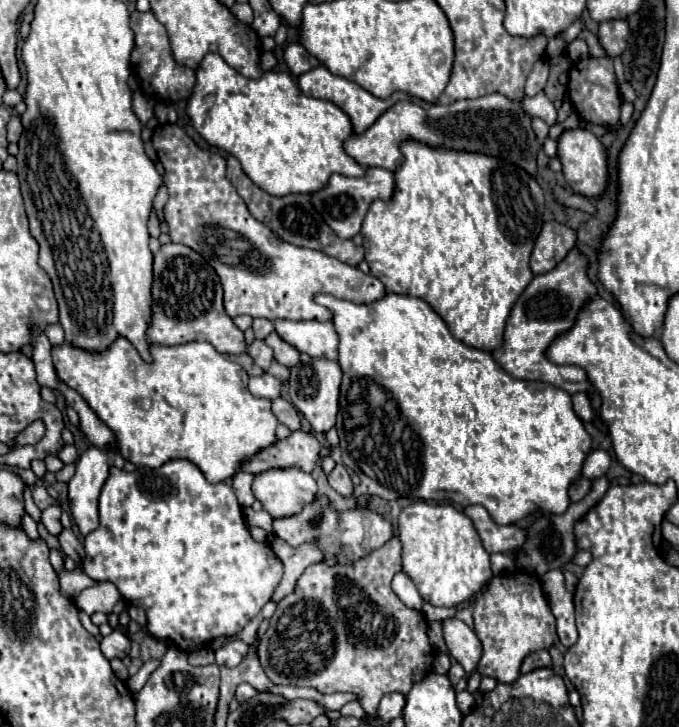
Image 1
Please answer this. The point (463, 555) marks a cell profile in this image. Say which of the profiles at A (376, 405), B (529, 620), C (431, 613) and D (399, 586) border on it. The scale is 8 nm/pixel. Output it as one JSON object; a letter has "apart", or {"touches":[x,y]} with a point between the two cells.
{"A":{"touches":[432,501]},"B":{"touches":[485,585]},"C":{"touches":[446,606]},"D":{"touches":[415,585]}}

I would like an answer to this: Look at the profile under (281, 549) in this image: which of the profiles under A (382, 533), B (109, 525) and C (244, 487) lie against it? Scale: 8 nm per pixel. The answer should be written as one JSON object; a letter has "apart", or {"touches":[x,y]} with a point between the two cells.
{"A":{"touches":[301,543]},"B":{"touches":[283,567]},"C":"apart"}

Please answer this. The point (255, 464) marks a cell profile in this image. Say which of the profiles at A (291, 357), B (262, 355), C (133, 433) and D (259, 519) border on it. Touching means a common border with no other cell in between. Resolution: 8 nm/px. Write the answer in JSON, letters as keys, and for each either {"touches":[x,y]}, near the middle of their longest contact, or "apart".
{"A":"apart","B":"apart","C":{"touches":[258,452]},"D":"apart"}

